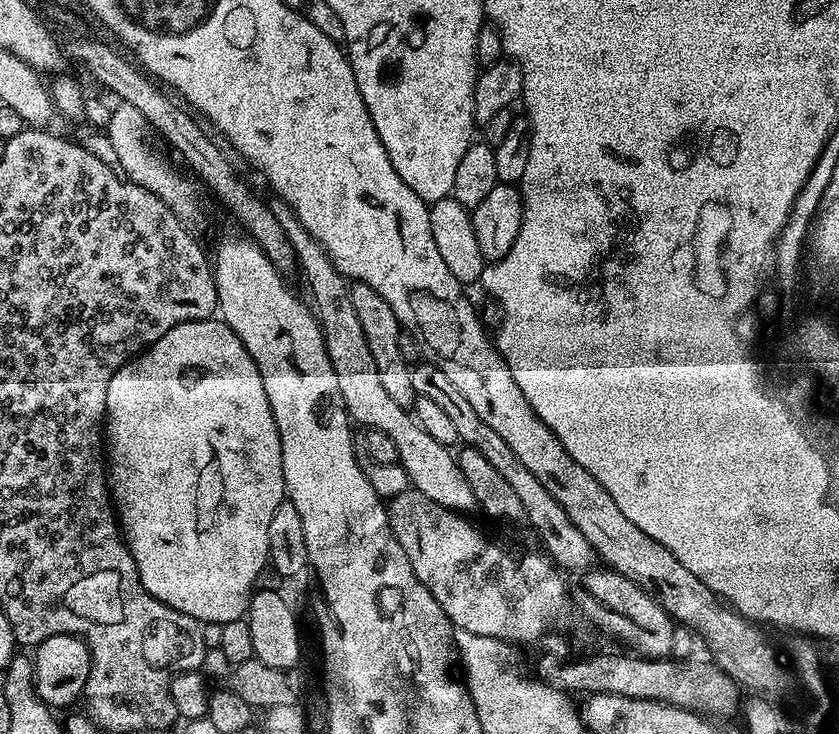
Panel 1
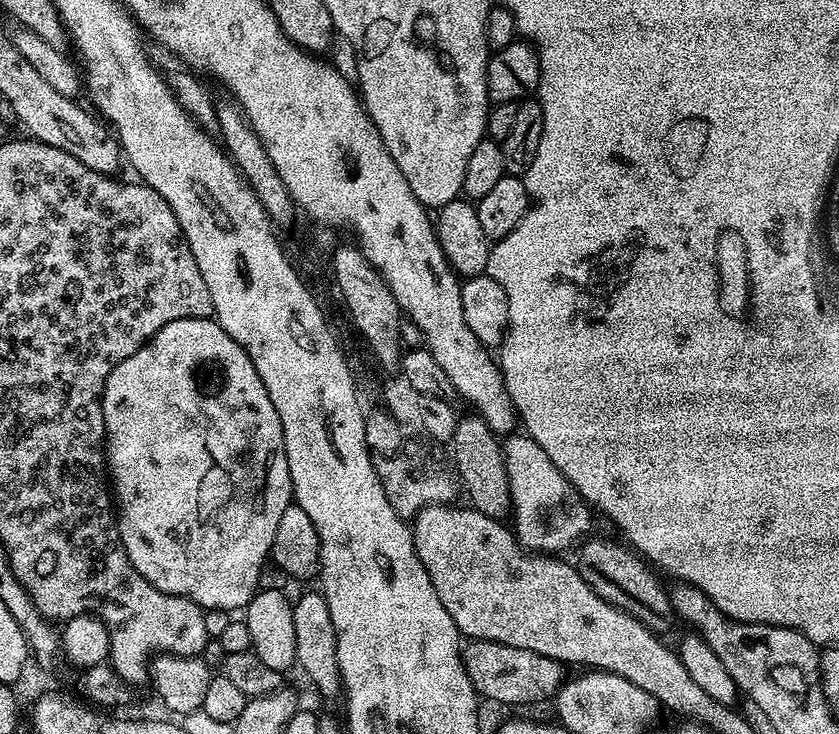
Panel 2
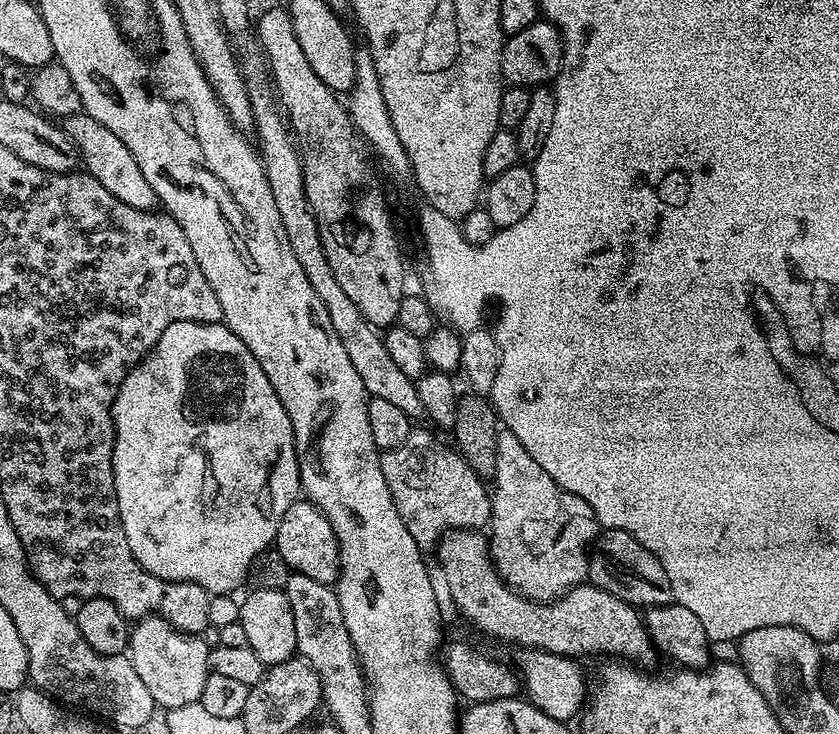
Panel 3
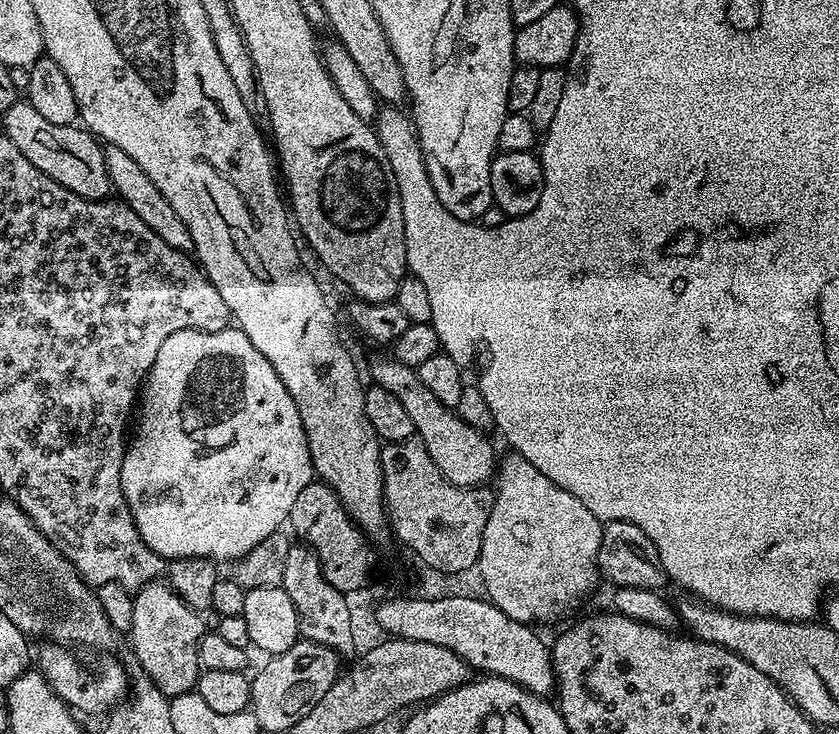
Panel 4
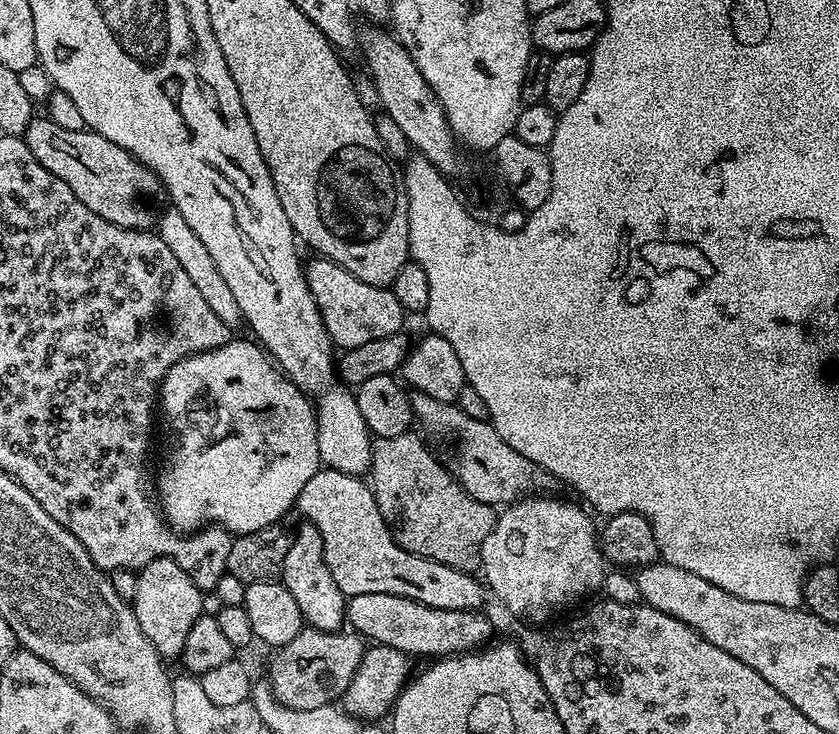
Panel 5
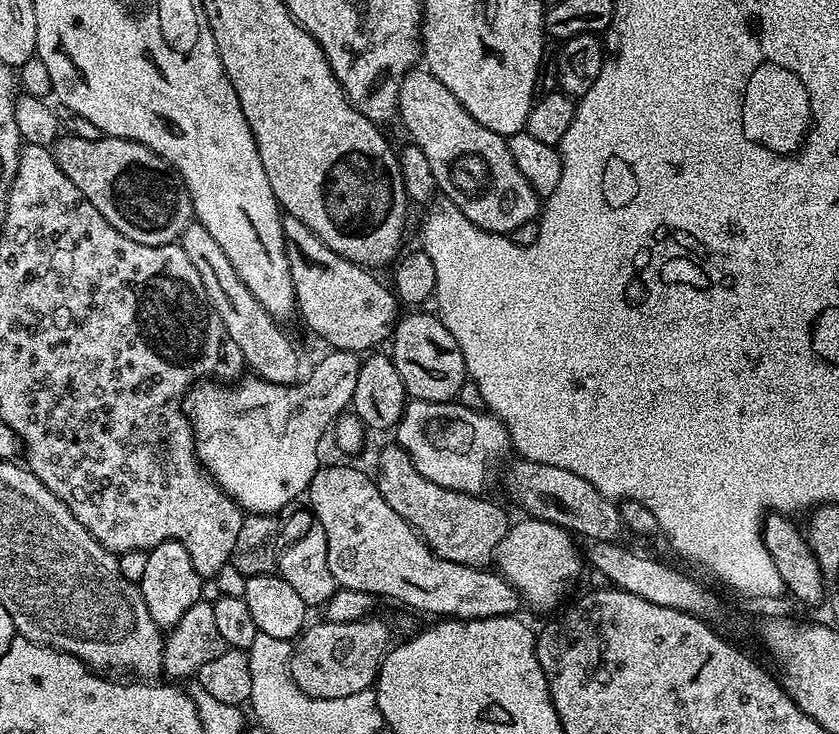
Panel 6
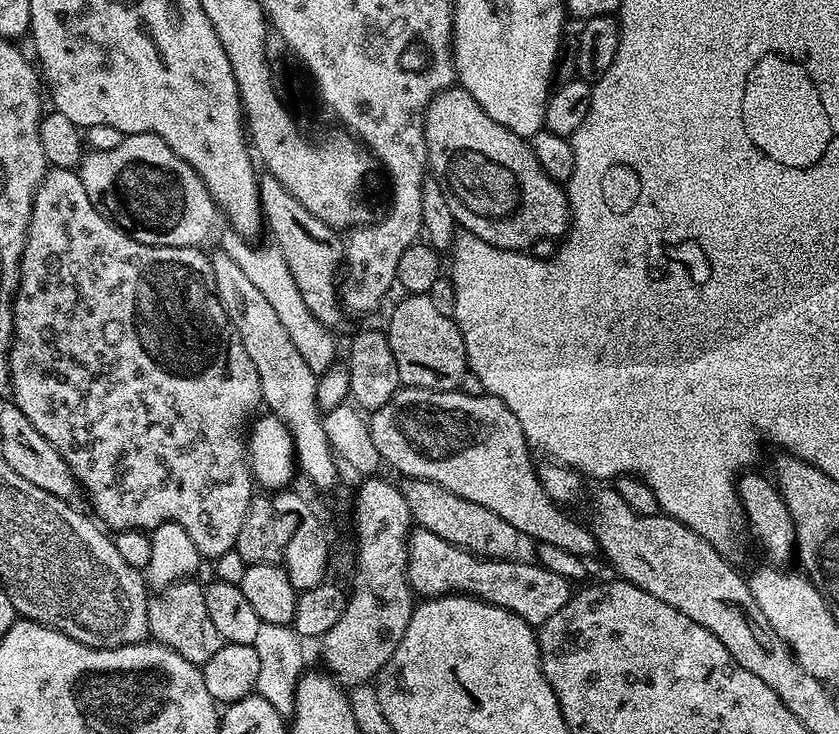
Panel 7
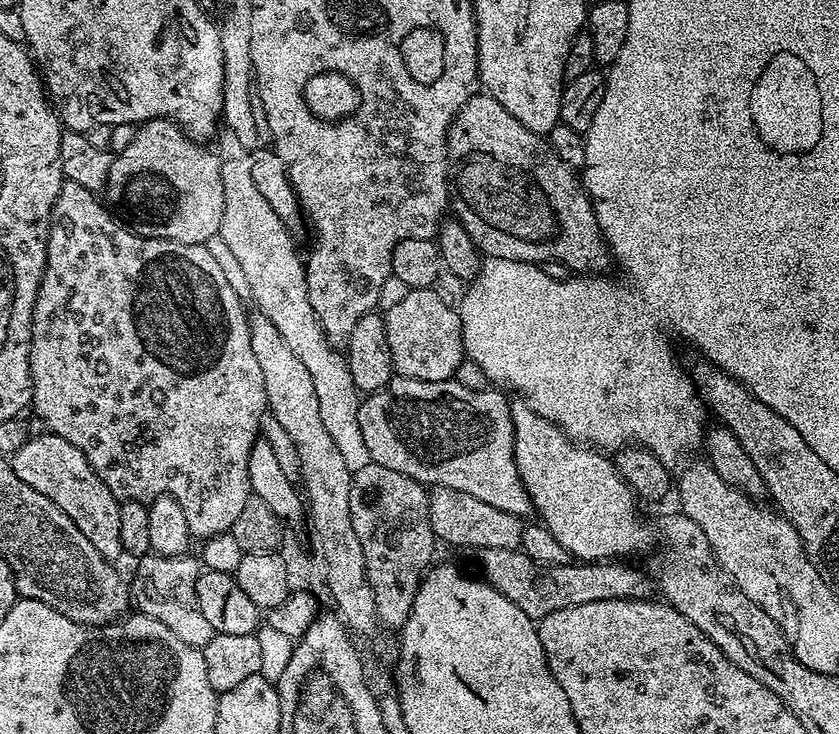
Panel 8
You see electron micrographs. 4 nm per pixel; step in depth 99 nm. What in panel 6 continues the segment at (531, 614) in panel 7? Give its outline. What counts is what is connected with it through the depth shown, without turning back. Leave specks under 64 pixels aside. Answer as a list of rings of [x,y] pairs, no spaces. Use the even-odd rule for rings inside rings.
[[[325,463],[314,474],[314,478],[310,482],[306,493],[306,500],[312,503],[312,512],[315,523],[322,526],[322,530],[326,530],[326,546],[328,547],[328,557],[330,558],[330,574],[334,574],[337,585],[341,588],[349,588],[350,590],[362,590],[369,592],[373,598],[380,596],[389,596],[392,600],[397,600],[400,604],[405,604],[408,608],[413,608],[416,612],[429,612],[432,618],[451,618],[454,620],[481,620],[482,618],[494,618],[495,616],[511,616],[519,613],[522,607],[522,599],[519,592],[516,591],[514,585],[496,570],[485,570],[483,568],[471,568],[465,564],[455,564],[446,558],[436,555],[429,548],[428,543],[422,539],[415,530],[406,522],[406,518],[402,518],[398,514],[394,514],[394,510],[390,510],[390,502],[386,502],[386,498],[382,498],[382,494],[378,490],[375,479],[371,475],[368,476],[360,468],[351,468],[348,464],[328,464]]]

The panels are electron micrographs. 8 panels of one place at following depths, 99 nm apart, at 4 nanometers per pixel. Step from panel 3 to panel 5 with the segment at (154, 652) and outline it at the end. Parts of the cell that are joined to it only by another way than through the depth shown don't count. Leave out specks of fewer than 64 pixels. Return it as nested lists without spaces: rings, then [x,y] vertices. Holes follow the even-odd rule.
[[[163,556],[150,562],[138,572],[138,590],[130,601],[134,614],[138,618],[138,626],[142,626],[142,634],[154,642],[154,650],[165,658],[179,657],[182,646],[186,646],[186,634],[190,634],[190,626],[205,611],[205,593],[194,586],[190,574],[178,566],[170,557]]]

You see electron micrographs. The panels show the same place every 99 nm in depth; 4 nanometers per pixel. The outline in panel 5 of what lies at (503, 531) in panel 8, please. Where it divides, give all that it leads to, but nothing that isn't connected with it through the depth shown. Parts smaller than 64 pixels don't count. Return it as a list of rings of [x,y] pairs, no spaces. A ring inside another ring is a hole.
[[[409,430],[397,437],[382,437],[372,445],[370,483],[376,495],[378,510],[395,538],[403,548],[415,556],[425,556],[434,562],[442,562],[463,572],[475,573],[481,567],[482,544],[496,524],[497,509],[490,504],[478,502],[468,493],[451,471],[448,472],[432,457],[424,445],[423,435],[415,436]]]

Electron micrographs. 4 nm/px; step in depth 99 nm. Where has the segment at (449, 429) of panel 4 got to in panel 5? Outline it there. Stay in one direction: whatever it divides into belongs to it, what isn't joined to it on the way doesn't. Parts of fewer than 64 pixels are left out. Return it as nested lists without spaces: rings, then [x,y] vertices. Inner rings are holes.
[[[419,394],[414,400],[414,416],[429,437],[437,436],[440,440],[448,439],[452,443],[456,451],[454,475],[478,502],[507,506],[537,494],[555,493],[552,491],[558,484],[557,476],[530,462],[530,458],[522,458],[522,454],[518,454],[518,450],[503,440],[498,430],[494,430],[491,422],[470,418],[457,403],[438,402],[438,398],[430,398],[430,394]]]

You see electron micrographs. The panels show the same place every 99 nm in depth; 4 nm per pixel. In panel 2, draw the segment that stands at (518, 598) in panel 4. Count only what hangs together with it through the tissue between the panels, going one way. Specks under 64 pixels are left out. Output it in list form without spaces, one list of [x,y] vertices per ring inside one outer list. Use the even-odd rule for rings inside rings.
[[[509,433],[503,439],[502,453],[511,490],[512,528],[516,538],[526,548],[542,554],[562,554],[568,548],[573,549],[588,534],[592,524],[593,513],[585,497],[531,435]]]

